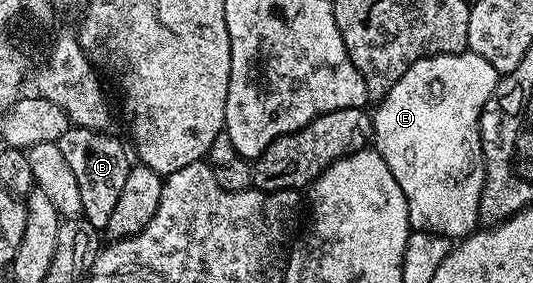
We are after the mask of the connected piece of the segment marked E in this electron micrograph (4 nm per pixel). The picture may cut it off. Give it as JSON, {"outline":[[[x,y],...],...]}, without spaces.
{"outline":[[[449,52],[448,54],[440,54],[439,56],[424,56],[412,66],[408,66],[408,70],[404,70],[404,74],[400,78],[400,82],[396,82],[396,86],[392,86],[392,90],[388,90],[388,94],[383,100],[377,101],[376,107],[372,112],[372,147],[382,155],[384,162],[388,162],[388,170],[392,170],[392,178],[396,178],[400,190],[404,190],[404,198],[408,202],[408,218],[410,219],[410,227],[415,232],[431,232],[432,234],[440,234],[447,236],[452,242],[457,242],[470,235],[479,227],[480,217],[480,198],[484,190],[484,182],[486,181],[486,162],[482,158],[482,130],[480,121],[482,113],[486,110],[488,98],[496,90],[500,73],[492,66],[492,62],[480,58],[480,54],[471,52]]]}

